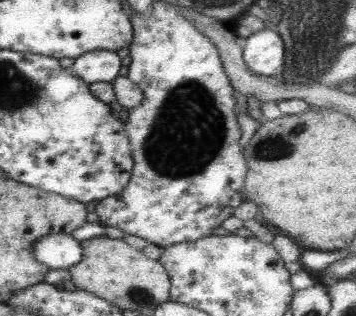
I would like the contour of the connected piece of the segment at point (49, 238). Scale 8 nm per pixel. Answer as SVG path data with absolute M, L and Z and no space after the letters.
M50 233L31 242L31 255L48 270L67 269L81 259L81 246L71 234Z

